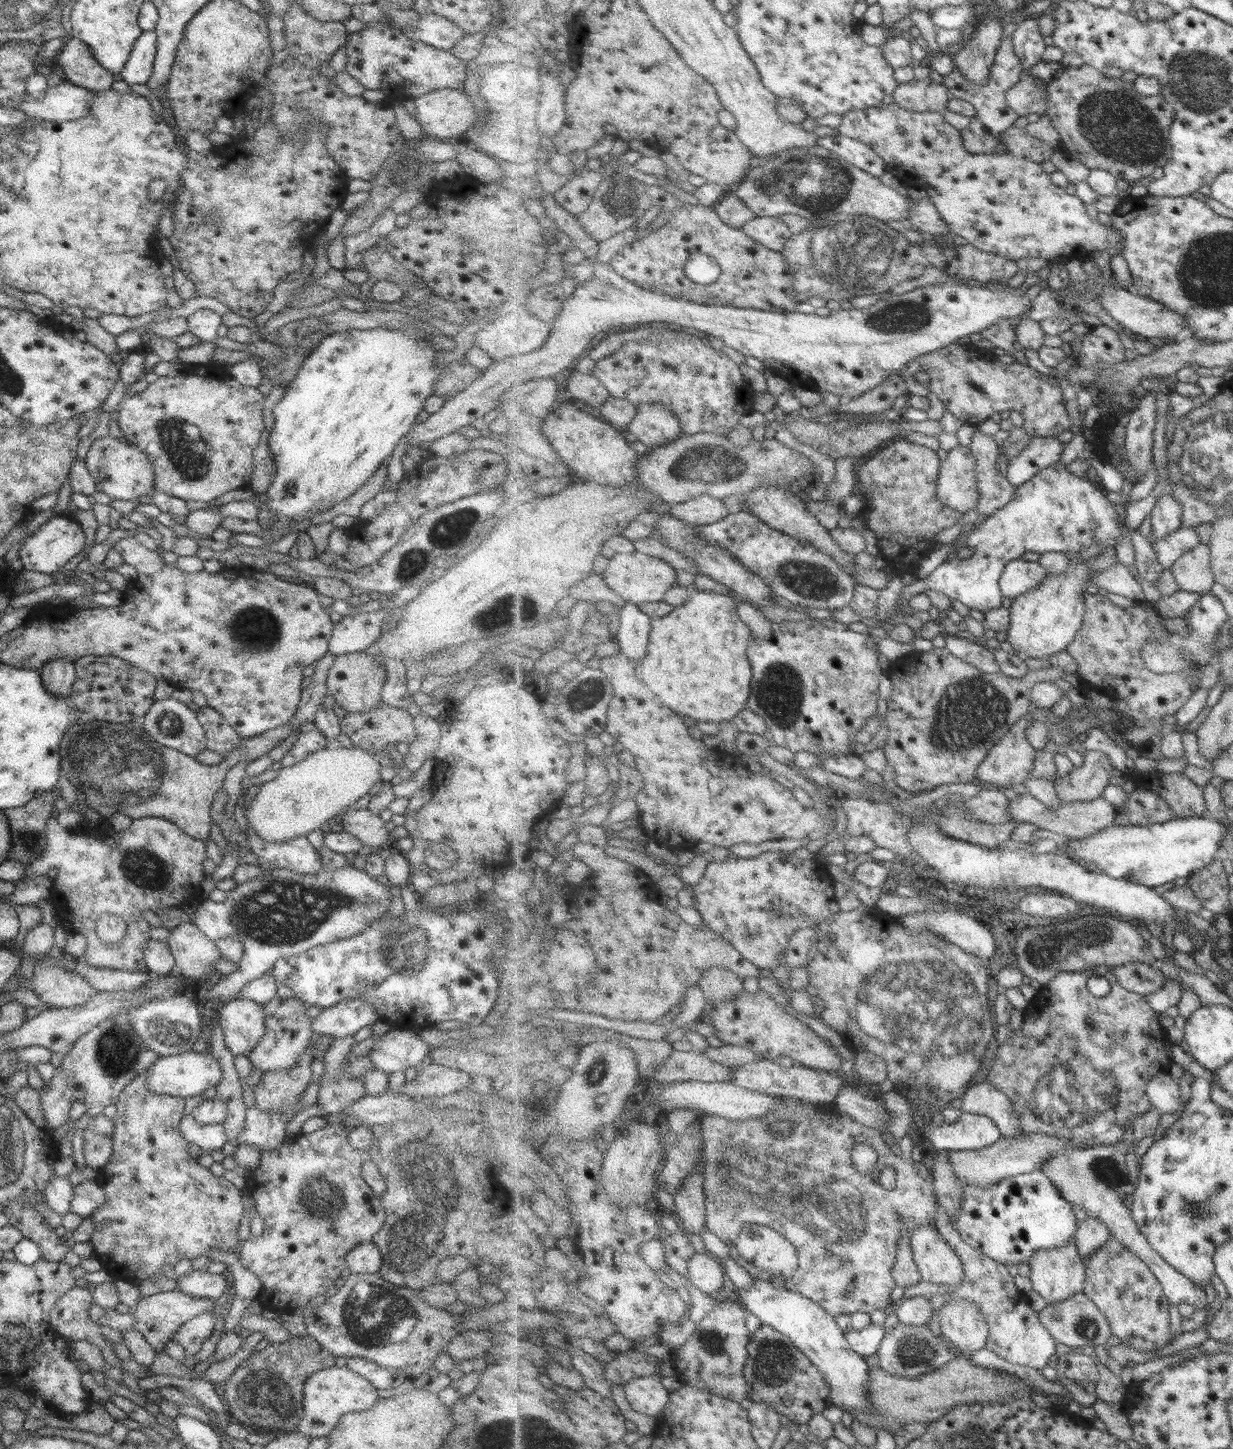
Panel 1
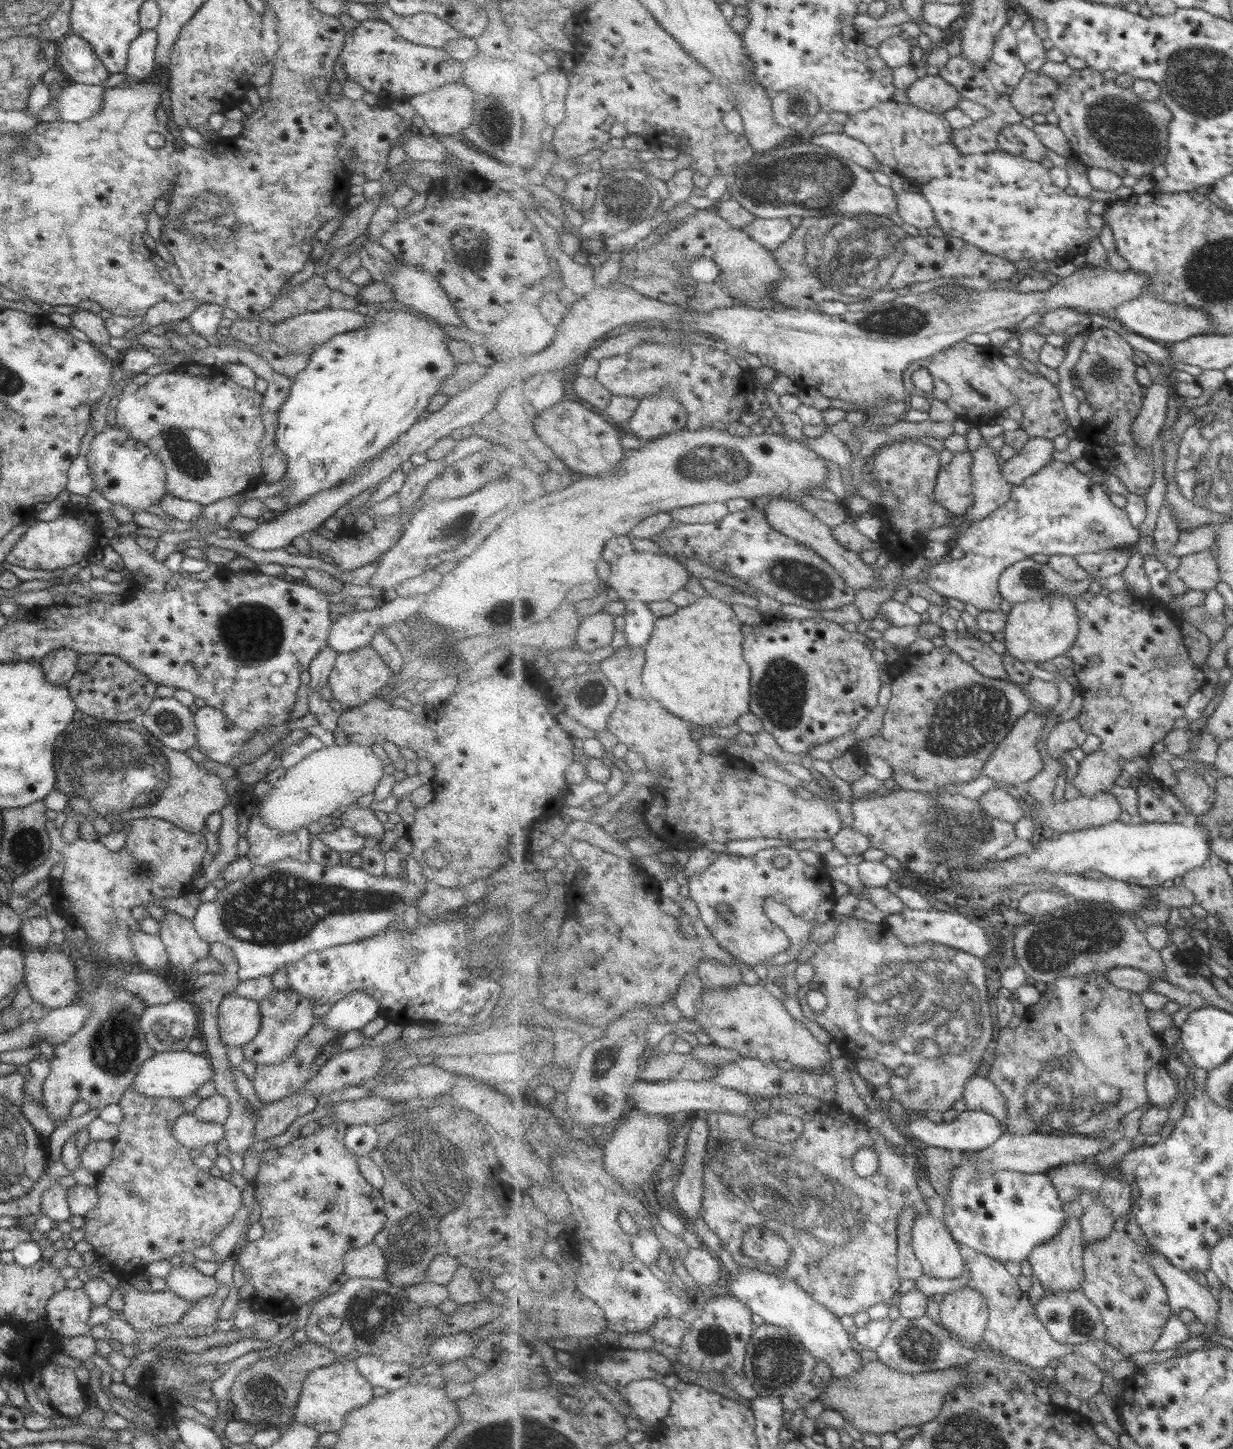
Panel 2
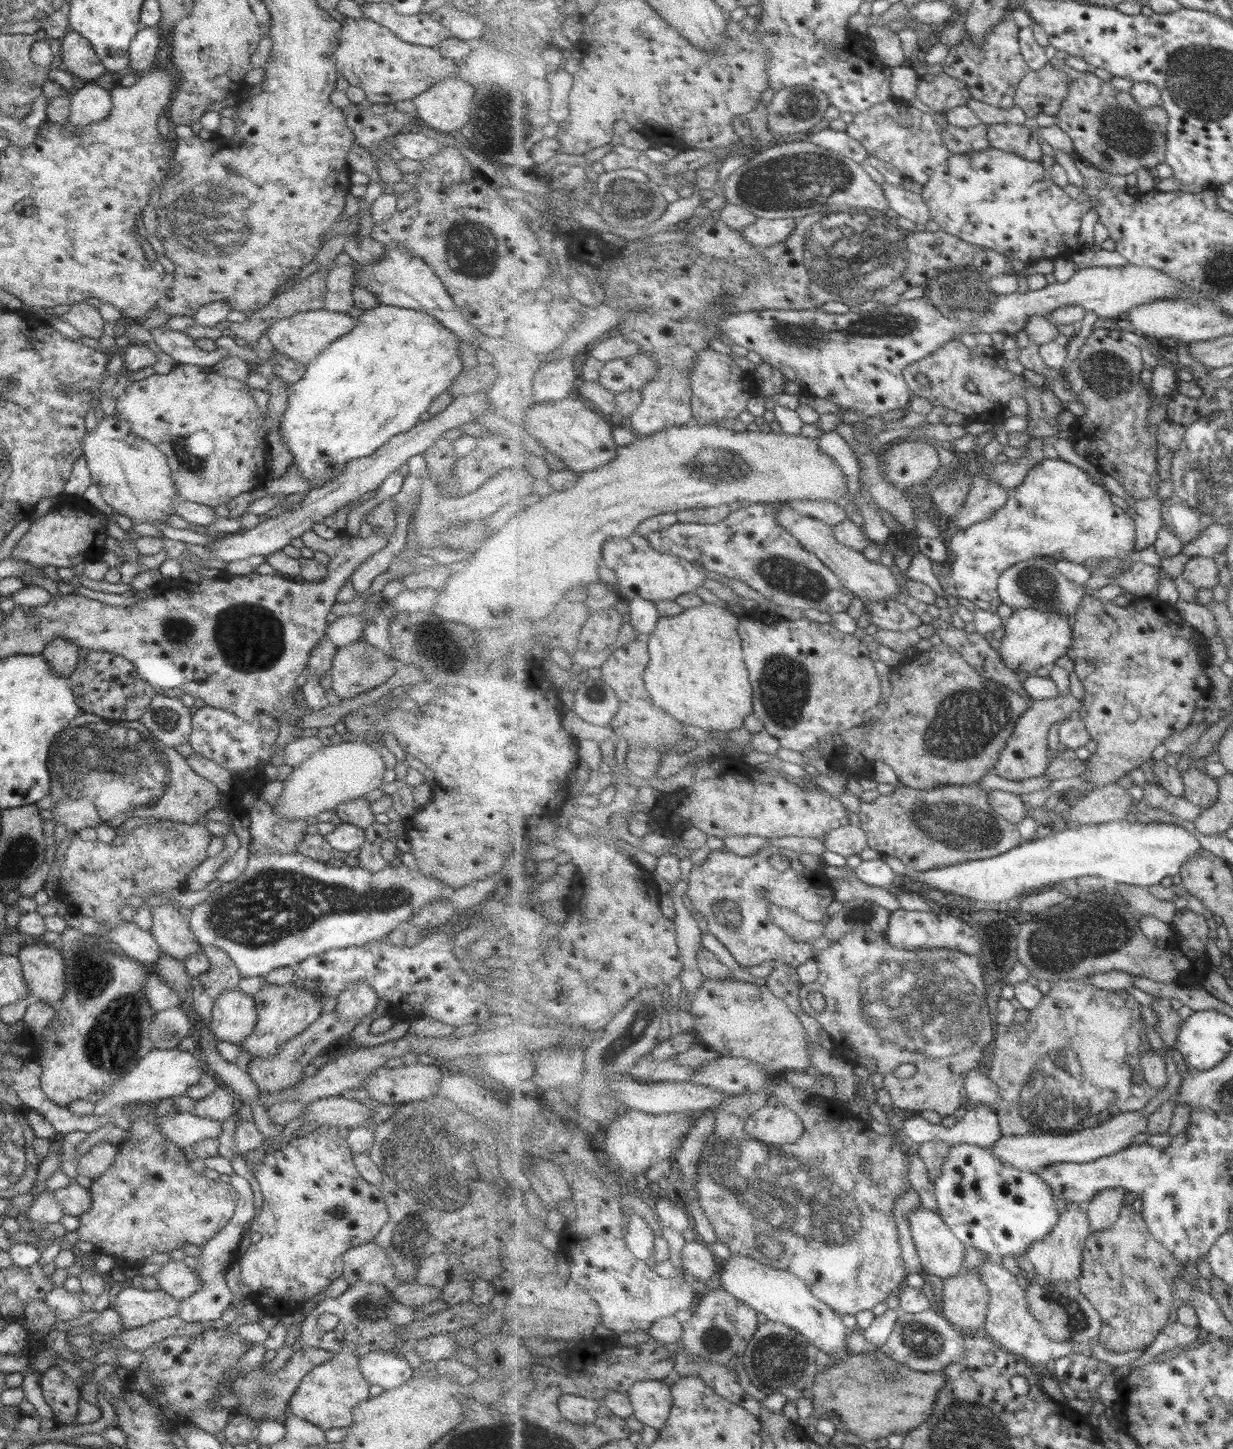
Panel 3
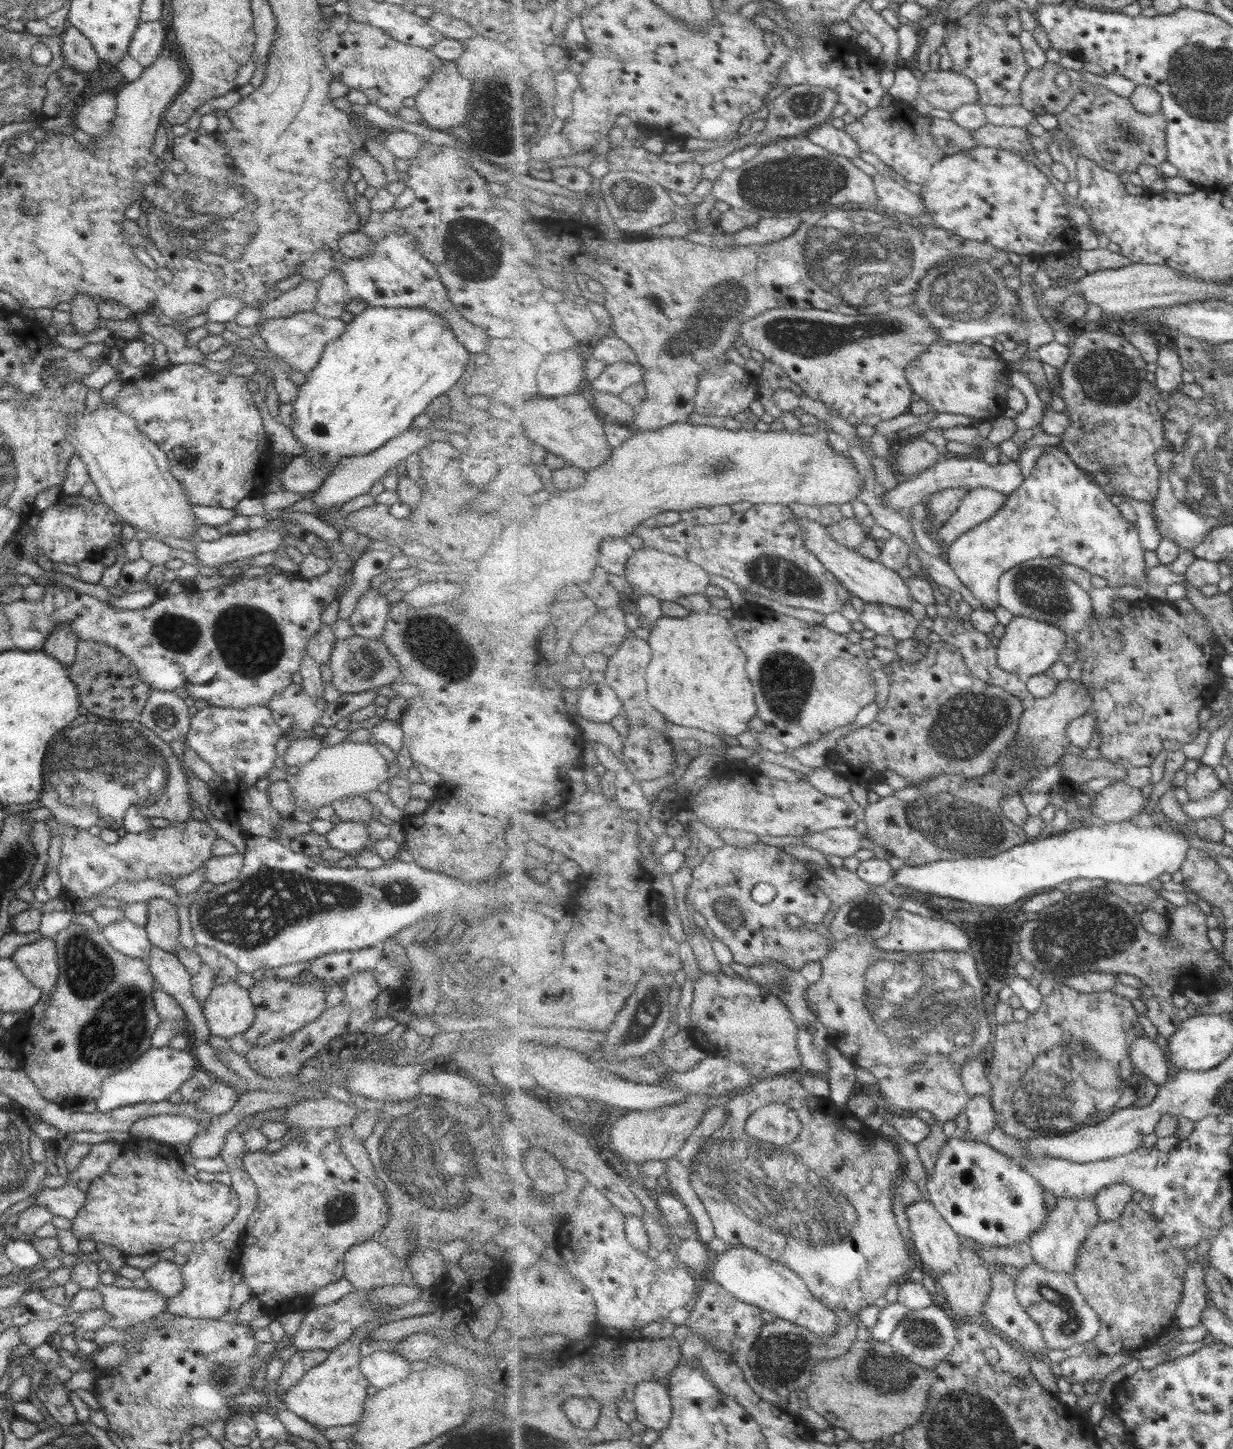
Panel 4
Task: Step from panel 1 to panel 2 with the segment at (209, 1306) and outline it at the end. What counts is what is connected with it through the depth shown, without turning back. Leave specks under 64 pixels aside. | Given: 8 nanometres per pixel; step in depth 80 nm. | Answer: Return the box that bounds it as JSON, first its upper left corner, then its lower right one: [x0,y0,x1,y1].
[121,1283,191,1333]

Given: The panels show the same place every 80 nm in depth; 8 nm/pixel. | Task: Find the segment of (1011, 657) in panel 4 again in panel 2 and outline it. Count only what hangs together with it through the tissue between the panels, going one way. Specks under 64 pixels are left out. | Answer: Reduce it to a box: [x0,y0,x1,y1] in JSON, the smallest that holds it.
[1005,593,1081,666]

